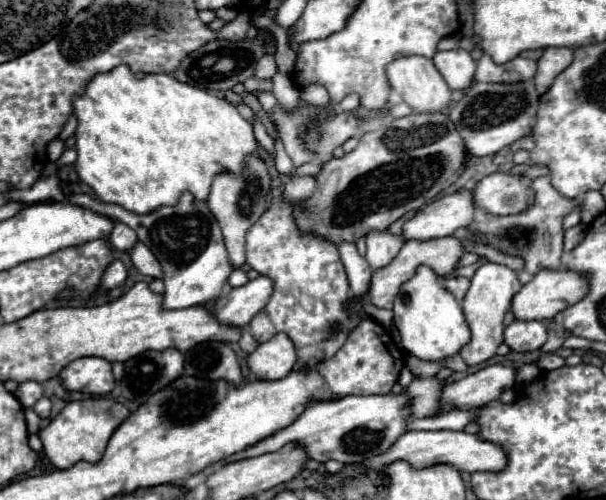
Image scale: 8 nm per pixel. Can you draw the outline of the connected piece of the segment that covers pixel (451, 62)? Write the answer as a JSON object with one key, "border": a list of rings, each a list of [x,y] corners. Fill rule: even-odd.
{"border":[[[465,49],[437,51],[433,57],[433,63],[451,89],[463,91],[465,87],[471,85],[475,77],[475,61],[471,53]]]}

